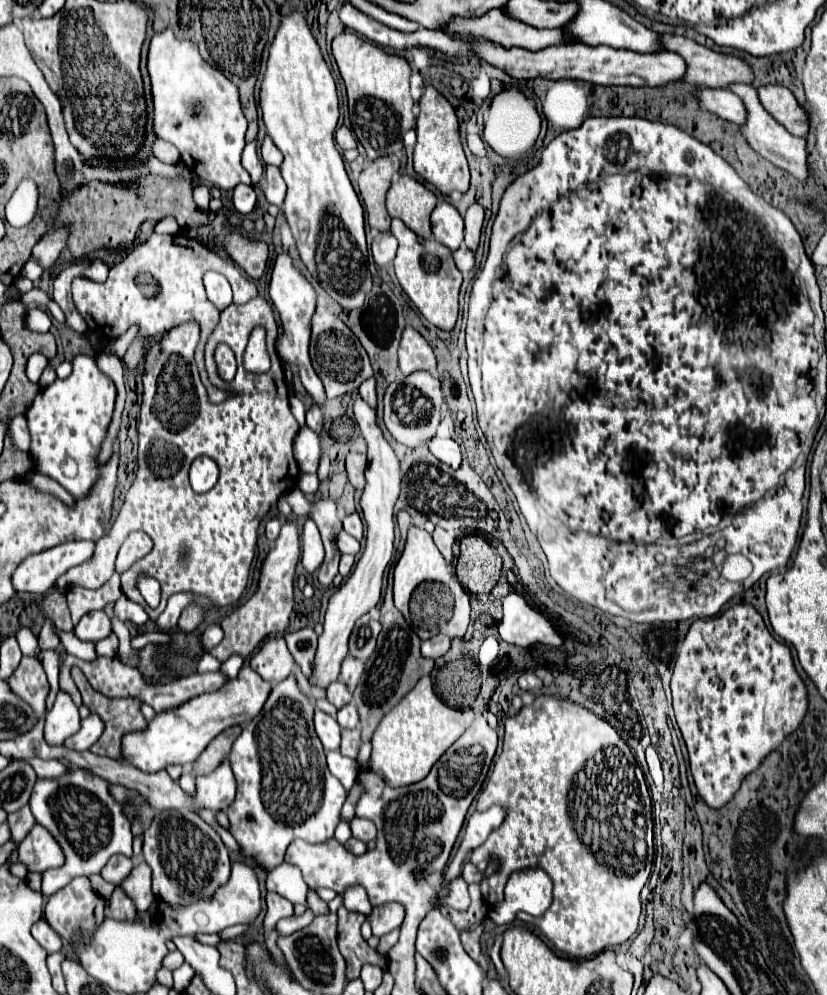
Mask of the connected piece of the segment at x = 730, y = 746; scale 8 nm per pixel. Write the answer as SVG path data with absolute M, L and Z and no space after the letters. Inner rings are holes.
M748 603L732 605L718 617L698 619L690 625L674 665L670 689L676 721L690 755L690 771L700 797L710 809L726 807L738 793L742 779L754 773L802 725L808 711L806 685L794 669L790 647L772 637L762 615Z

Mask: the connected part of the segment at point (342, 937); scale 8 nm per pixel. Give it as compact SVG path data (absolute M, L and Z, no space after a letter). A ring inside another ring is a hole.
M345 907L338 909L338 945L340 953L346 959L346 977L356 979L360 975L360 967L364 963L378 965L386 969L386 957L378 955L360 935L360 925L366 921L364 915L352 913Z

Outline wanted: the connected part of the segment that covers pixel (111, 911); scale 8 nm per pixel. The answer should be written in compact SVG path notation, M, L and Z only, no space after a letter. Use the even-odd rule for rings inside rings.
M120 887L114 889L112 897L106 901L106 917L112 917L112 919L118 919L118 921L136 921L138 919L138 913L136 913L136 907L134 903L122 895L124 891Z

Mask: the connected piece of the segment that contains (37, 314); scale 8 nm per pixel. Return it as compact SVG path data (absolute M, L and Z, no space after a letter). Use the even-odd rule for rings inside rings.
M28 309L26 325L28 325L28 329L32 329L32 331L50 331L52 319L50 319L48 313L44 313L42 309Z

